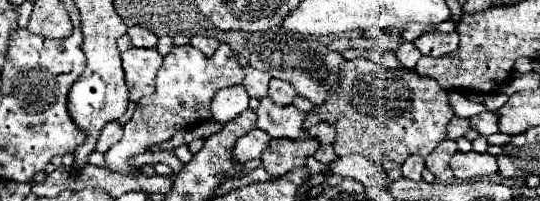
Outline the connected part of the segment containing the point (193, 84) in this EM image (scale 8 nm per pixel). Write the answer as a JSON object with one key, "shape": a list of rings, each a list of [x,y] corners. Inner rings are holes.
{"shape":[[[192,45],[174,47],[170,55],[164,57],[164,65],[158,69],[156,93],[142,97],[142,101],[136,103],[134,117],[130,123],[124,125],[122,139],[106,153],[106,167],[126,173],[138,171],[132,165],[128,165],[128,157],[136,153],[144,153],[146,147],[170,139],[180,127],[200,125],[210,121],[212,95],[222,87],[240,85],[240,83],[242,83],[242,67],[238,65],[228,45],[220,45],[214,57],[208,59],[202,53],[198,53],[198,49],[194,49]]]}

